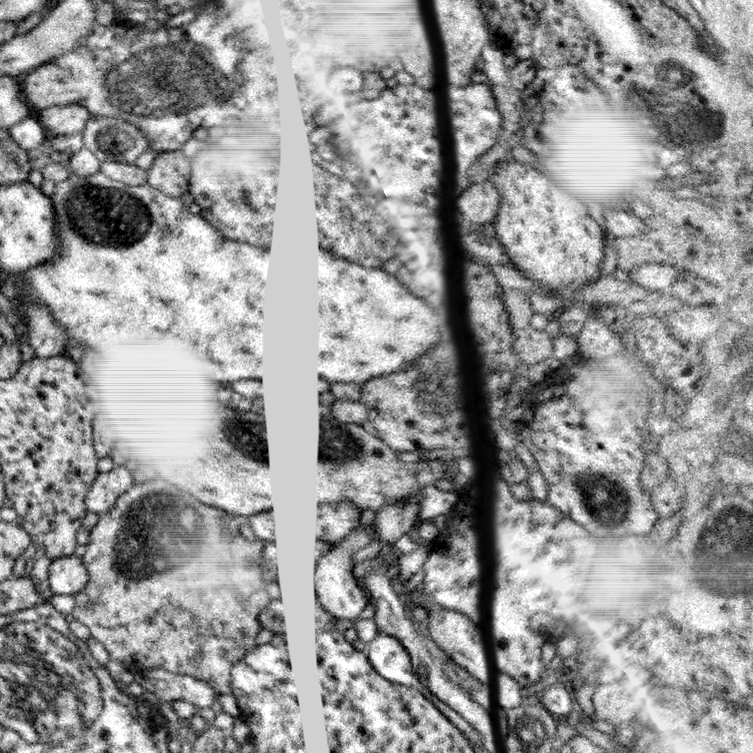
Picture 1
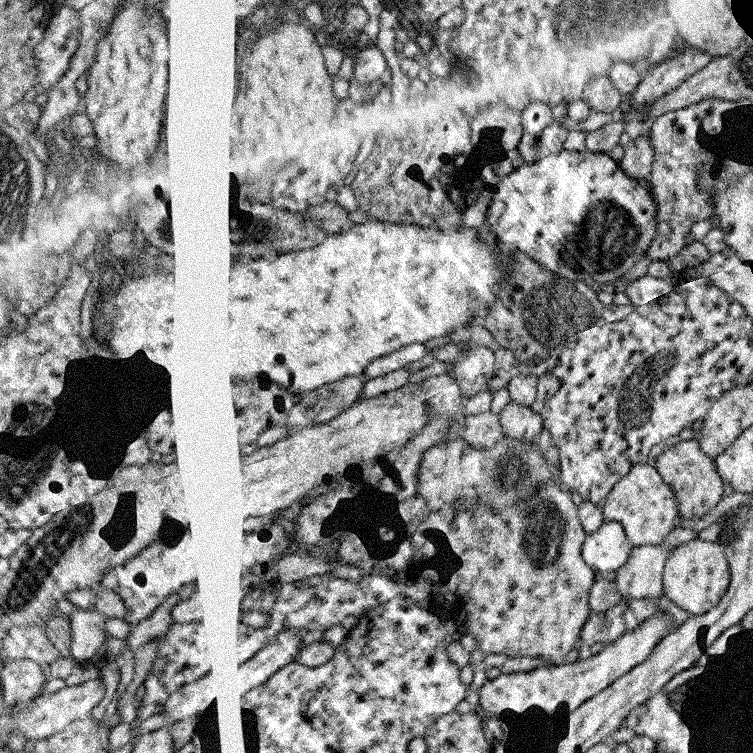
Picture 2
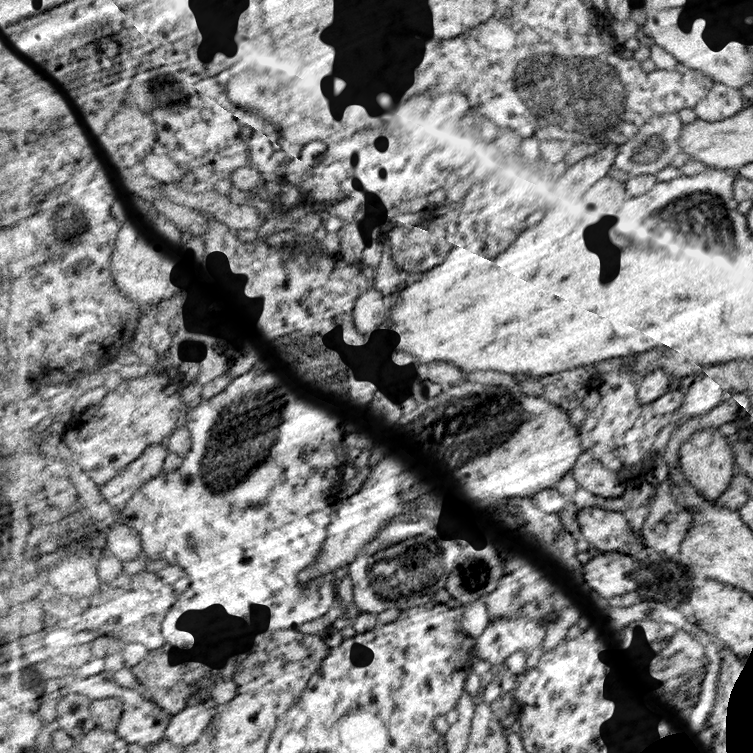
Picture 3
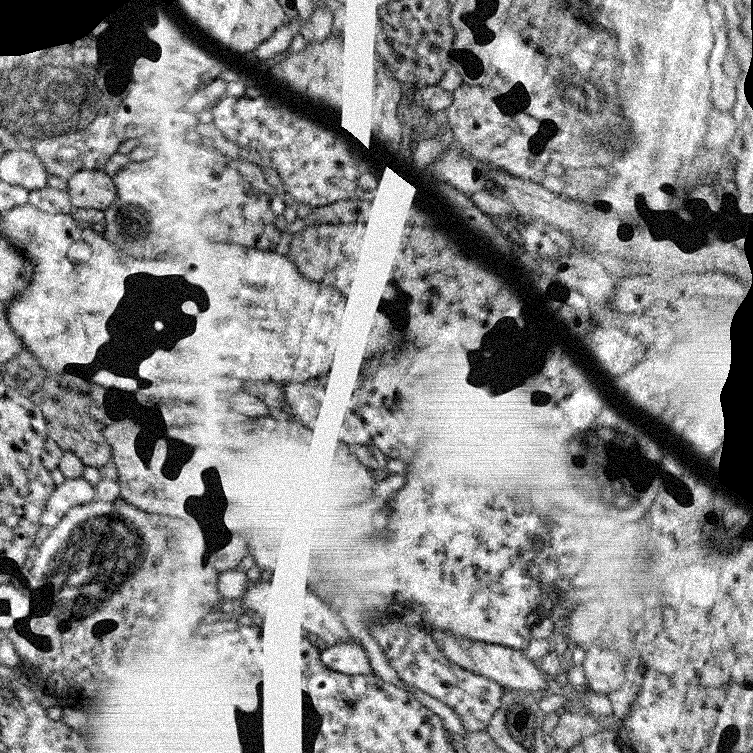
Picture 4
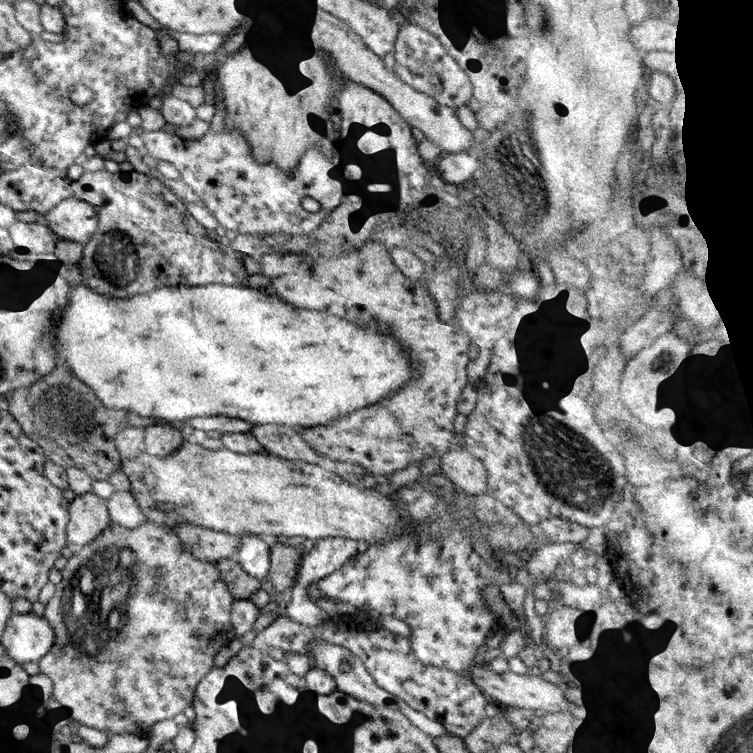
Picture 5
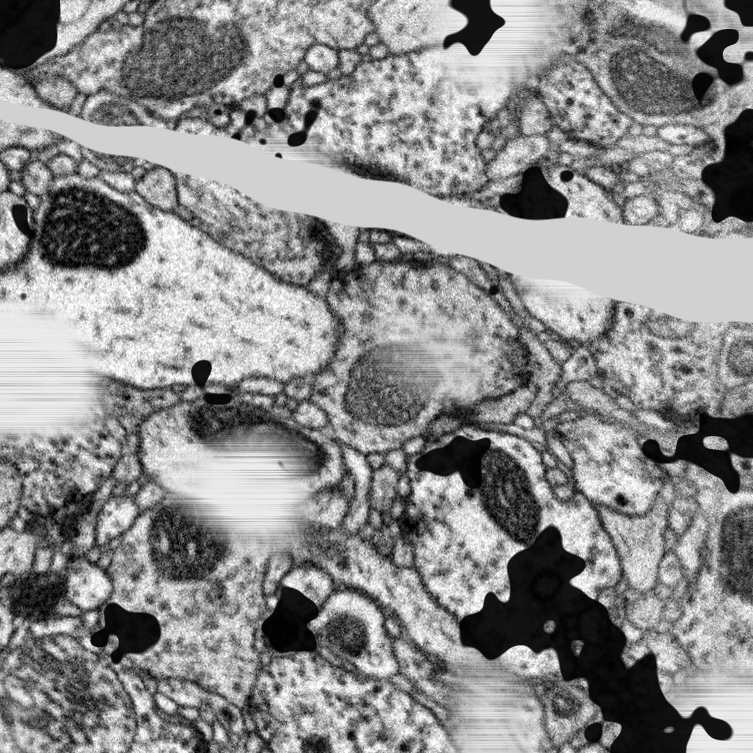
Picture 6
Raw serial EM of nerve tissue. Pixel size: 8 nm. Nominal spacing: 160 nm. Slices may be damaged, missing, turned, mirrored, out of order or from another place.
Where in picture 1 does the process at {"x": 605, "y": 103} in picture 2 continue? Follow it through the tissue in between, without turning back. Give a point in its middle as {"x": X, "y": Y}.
{"x": 60, "y": 119}

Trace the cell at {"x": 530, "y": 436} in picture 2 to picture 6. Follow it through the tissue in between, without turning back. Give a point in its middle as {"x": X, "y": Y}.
{"x": 116, "y": 517}

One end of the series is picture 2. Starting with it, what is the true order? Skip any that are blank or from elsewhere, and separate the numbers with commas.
2, 5, 4, 1, 6, 3

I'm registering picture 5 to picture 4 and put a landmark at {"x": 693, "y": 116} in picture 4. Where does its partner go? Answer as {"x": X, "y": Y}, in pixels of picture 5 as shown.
{"x": 617, "y": 66}

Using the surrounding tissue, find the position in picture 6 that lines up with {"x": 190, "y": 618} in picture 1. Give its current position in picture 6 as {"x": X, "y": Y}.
{"x": 205, "y": 634}

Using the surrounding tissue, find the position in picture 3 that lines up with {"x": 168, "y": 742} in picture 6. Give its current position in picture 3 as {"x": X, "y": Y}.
{"x": 569, "y": 690}

